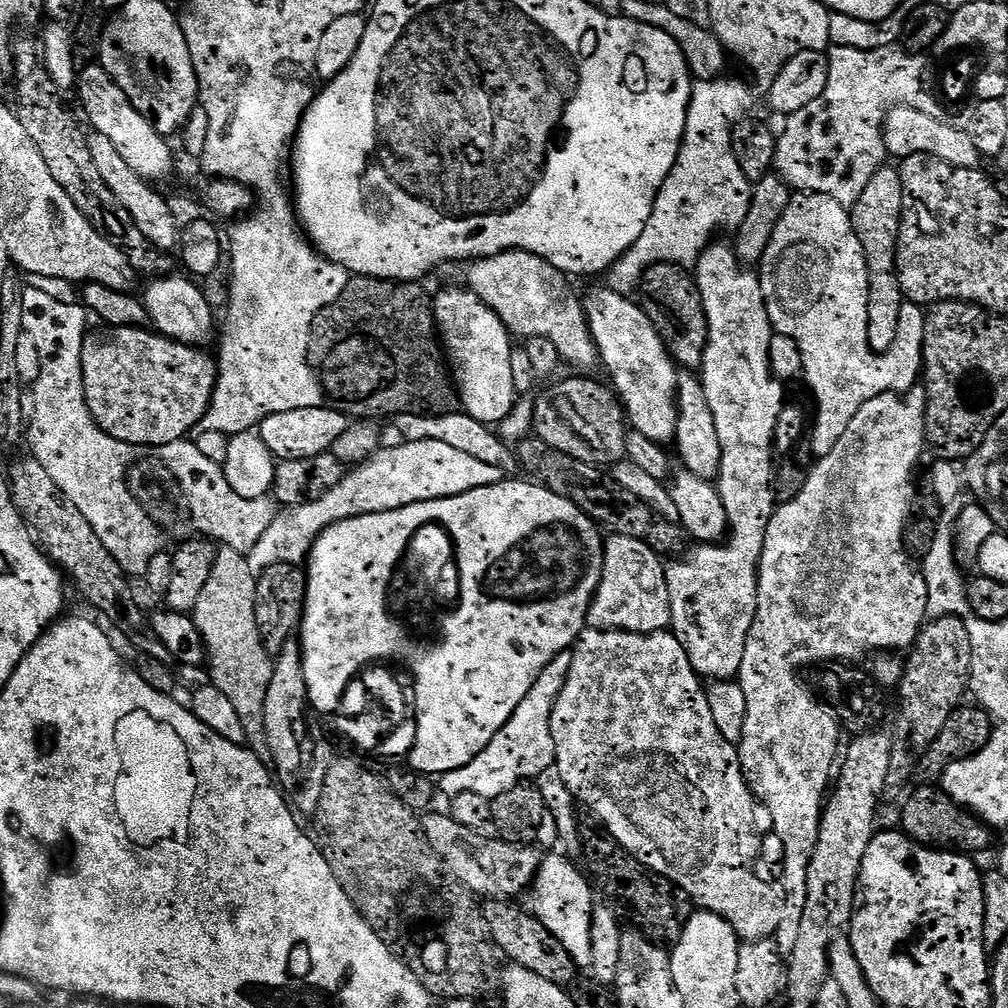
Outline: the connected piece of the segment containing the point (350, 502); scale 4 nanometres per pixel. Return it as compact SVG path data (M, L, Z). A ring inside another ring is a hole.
M410 441L396 447L381 447L363 464L345 471L342 482L317 500L307 499L302 504L280 510L258 542L250 544L246 559L250 570L257 574L279 564L303 565L314 541L331 524L355 516L398 510L414 502L460 495L484 485L499 483L503 478L499 468L480 462L442 442Z

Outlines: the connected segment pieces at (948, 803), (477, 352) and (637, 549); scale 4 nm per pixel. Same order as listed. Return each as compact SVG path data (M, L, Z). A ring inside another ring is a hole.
M920 786L904 804L900 820L904 835L911 836L917 844L927 844L941 850L955 850L965 854L977 854L992 844L993 829L967 808L955 804L939 787Z
M467 287L444 288L436 294L440 298L436 312L440 312L440 328L444 328L443 349L454 373L462 412L487 426L503 425L518 399L514 374L510 371L513 337L498 314Z
M609 535L604 541L604 563L600 585L592 605L588 607L587 627L603 632L662 632L672 623L668 587L664 582L665 565L661 557L646 542L638 538Z

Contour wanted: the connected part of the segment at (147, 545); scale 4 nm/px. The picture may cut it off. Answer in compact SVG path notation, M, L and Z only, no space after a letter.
M45 276L27 277L22 294L22 322L25 333L37 343L40 370L31 385L33 404L30 404L30 415L26 420L26 444L28 440L31 455L48 471L50 478L54 478L58 490L66 494L66 498L78 506L78 514L94 526L94 534L102 538L102 546L110 550L118 566L133 578L144 578L148 575L149 562L162 548L161 525L155 520L144 520L140 508L136 508L136 504L128 500L128 492L124 492L124 460L128 460L128 444L99 428L88 408L82 378L82 346L90 328L88 320L90 313L84 307L81 293L69 281Z

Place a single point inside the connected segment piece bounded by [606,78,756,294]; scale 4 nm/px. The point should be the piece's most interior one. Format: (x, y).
(706, 189)

